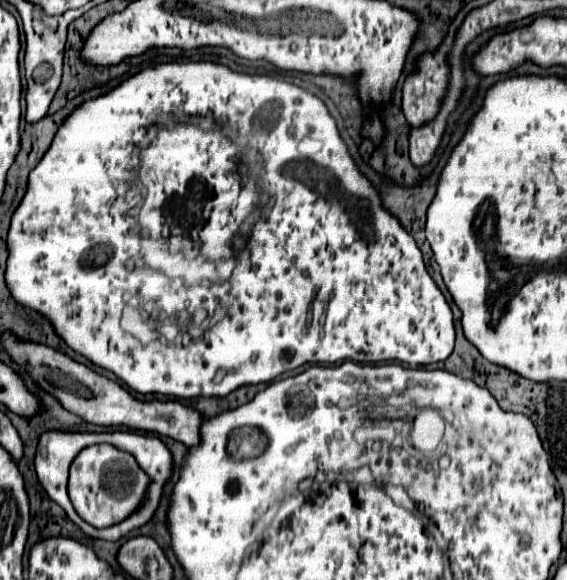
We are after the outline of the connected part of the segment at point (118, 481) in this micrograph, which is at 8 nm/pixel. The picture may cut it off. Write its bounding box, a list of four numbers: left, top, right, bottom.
[69,444,149,527]

